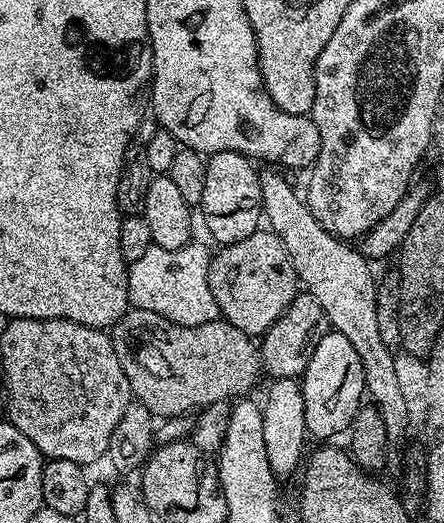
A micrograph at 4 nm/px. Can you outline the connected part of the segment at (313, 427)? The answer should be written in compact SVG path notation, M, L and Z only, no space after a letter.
M335 332L324 334L322 340L318 340L318 348L314 348L314 356L310 356L310 364L302 376L302 385L309 435L313 439L320 438L316 440L332 440L340 436L354 420L365 392L362 360L358 360L354 344L350 344L346 336Z

